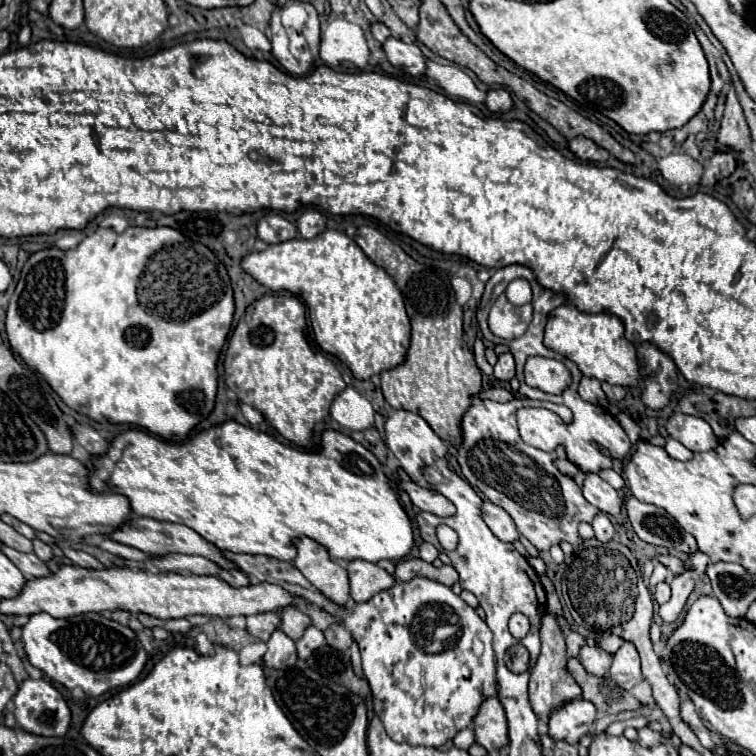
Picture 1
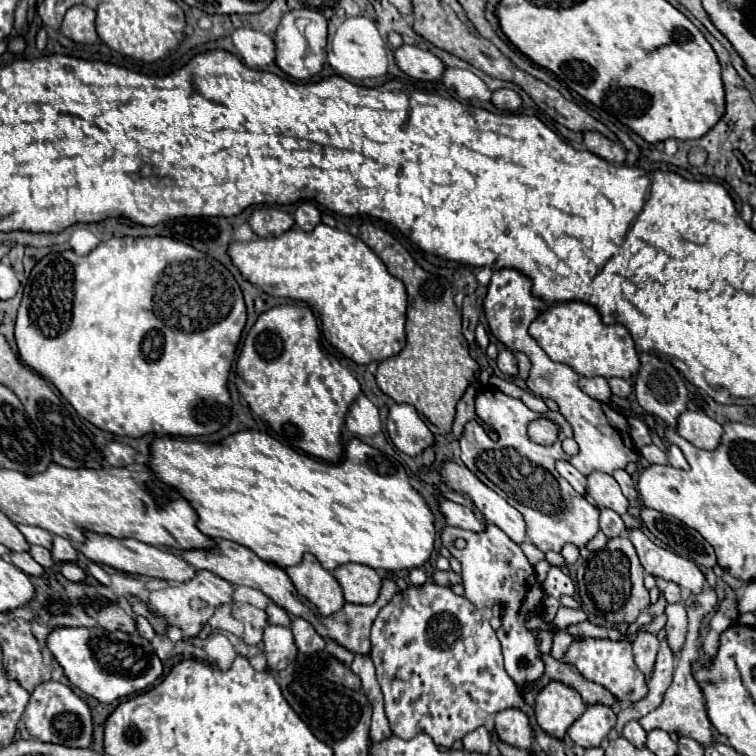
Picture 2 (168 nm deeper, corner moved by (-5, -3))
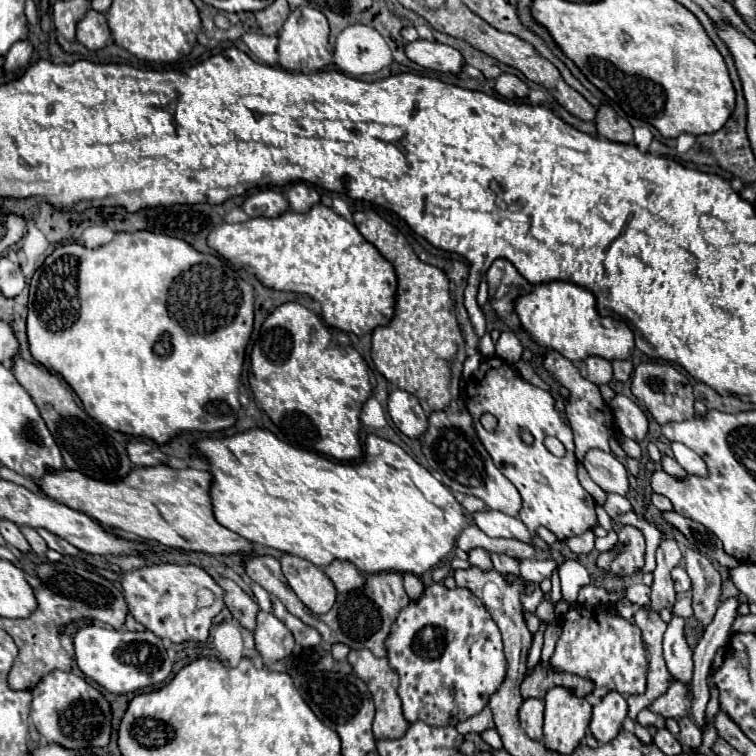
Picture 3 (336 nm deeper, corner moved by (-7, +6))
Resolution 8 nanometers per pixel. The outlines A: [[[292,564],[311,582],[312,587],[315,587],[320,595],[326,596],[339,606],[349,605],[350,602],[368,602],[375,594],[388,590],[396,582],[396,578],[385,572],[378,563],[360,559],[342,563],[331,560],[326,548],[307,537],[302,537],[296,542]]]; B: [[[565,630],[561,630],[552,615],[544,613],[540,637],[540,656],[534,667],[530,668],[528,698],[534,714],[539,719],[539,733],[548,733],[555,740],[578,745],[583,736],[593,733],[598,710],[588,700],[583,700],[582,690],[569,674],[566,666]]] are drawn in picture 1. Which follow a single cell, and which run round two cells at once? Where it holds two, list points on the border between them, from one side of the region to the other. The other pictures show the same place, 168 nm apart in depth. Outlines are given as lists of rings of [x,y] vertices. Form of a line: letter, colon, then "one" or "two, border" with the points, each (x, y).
A: two, border (342, 562), (347, 573), (348, 594), (351, 601)
B: two, border (581, 697), (579, 696), (564, 703), (549, 715), (547, 723), (548, 732)

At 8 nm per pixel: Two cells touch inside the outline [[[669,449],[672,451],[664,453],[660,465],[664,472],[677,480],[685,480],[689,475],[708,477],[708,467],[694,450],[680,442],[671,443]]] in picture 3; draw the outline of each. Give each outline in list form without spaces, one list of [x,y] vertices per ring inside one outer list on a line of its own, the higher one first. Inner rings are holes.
[[[680,442],[671,443],[669,449],[672,449],[672,451],[669,450],[670,454],[672,454],[678,464],[689,475],[699,476],[705,479],[708,477],[708,467],[706,467],[704,460],[694,450],[691,450],[691,448]]]
[[[664,453],[661,463],[661,469],[667,474],[670,474],[673,478],[677,480],[685,480],[688,478],[689,474],[678,464],[675,458],[670,453]]]

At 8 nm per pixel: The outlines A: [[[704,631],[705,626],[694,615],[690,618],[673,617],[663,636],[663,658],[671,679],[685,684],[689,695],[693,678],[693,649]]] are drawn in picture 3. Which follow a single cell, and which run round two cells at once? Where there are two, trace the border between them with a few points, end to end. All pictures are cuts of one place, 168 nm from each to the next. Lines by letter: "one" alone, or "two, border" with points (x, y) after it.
A: two, border (685, 618), (683, 623), (685, 641), (692, 649)

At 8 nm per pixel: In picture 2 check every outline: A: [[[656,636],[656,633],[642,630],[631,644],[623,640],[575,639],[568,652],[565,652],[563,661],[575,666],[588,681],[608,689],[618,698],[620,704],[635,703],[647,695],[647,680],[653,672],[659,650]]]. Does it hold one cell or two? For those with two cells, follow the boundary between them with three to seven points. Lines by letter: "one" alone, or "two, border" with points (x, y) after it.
A: two, border (631, 643), (633, 662), (647, 679)

